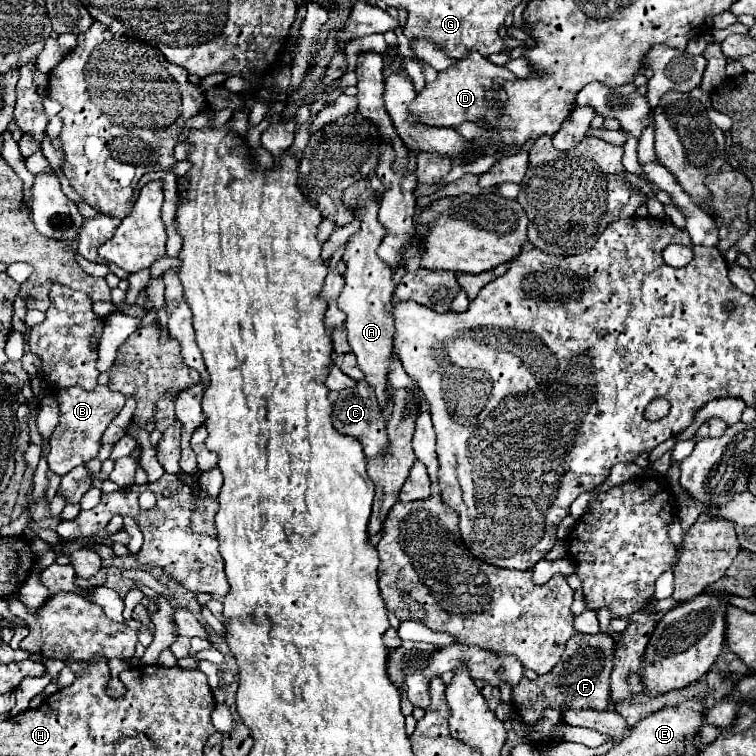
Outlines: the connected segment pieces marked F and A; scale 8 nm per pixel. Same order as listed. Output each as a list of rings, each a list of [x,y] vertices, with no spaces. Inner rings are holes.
[[[607,633],[573,635],[565,647],[565,655],[561,655],[561,663],[557,663],[553,671],[537,679],[523,677],[519,685],[515,685],[513,701],[511,701],[513,709],[527,725],[533,725],[537,717],[541,717],[541,711],[547,707],[553,709],[575,707],[575,709],[605,711],[609,707],[609,673],[613,667],[613,653],[615,653],[615,641]]]
[[[359,181],[357,185],[345,189],[343,195],[345,203],[353,209],[355,217],[361,219],[361,231],[355,233],[345,251],[345,287],[339,295],[339,307],[345,311],[347,321],[345,327],[349,331],[349,345],[351,351],[357,355],[357,363],[361,371],[365,373],[365,383],[373,387],[379,407],[383,409],[385,403],[389,403],[387,395],[387,371],[389,363],[393,359],[393,273],[391,269],[377,257],[377,247],[381,239],[385,237],[385,227],[377,219],[379,199],[375,191],[369,187],[367,181]]]

